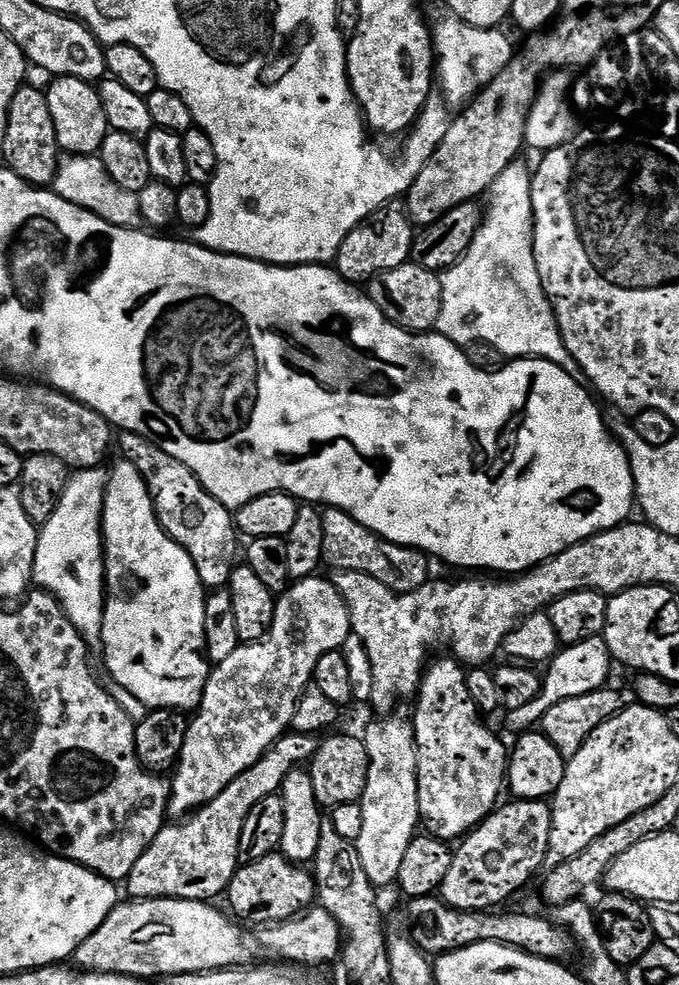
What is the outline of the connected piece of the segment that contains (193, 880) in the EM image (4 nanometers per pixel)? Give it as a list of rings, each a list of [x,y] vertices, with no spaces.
[[[301,732],[285,734],[272,744],[270,750],[250,770],[238,774],[218,798],[203,804],[179,822],[165,823],[164,829],[146,846],[142,858],[134,862],[126,881],[132,900],[203,900],[215,901],[215,896],[227,893],[236,869],[241,867],[240,843],[242,826],[250,810],[262,802],[262,798],[274,796],[284,787],[284,779],[297,766],[311,761],[316,752],[316,736]]]

